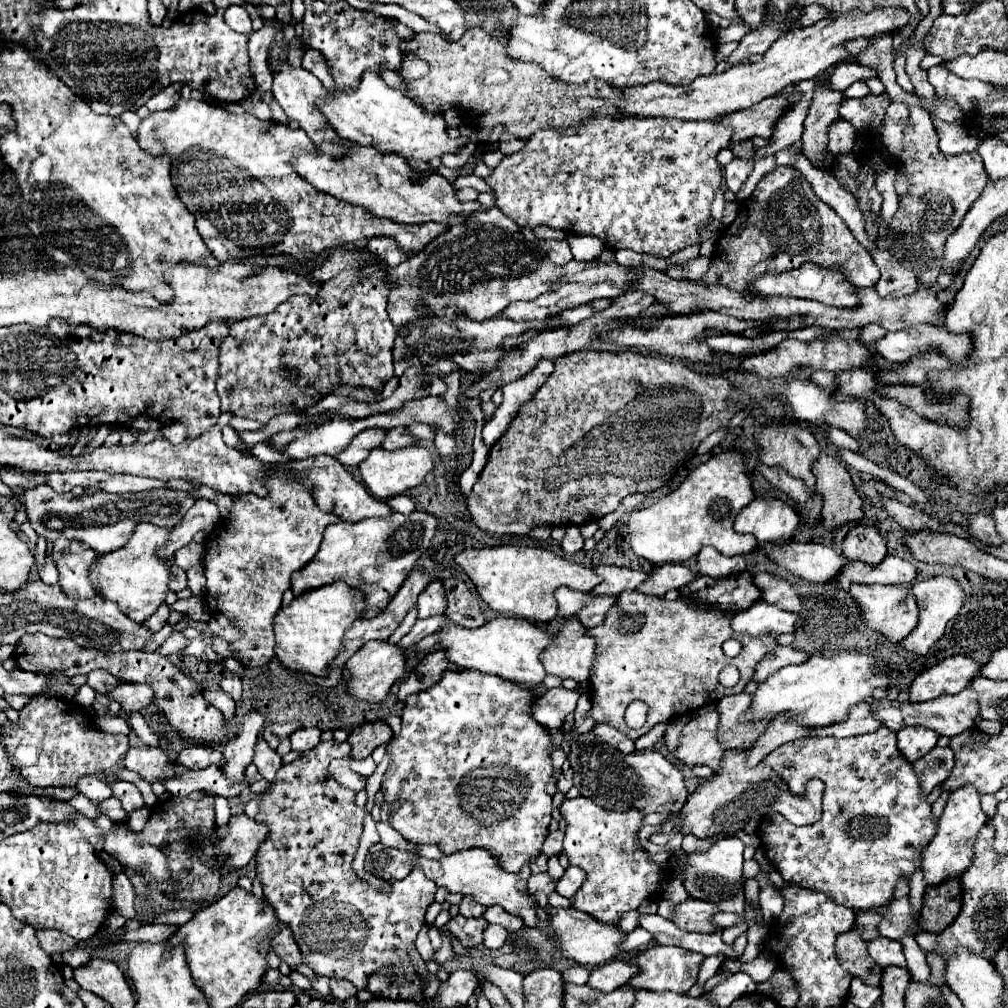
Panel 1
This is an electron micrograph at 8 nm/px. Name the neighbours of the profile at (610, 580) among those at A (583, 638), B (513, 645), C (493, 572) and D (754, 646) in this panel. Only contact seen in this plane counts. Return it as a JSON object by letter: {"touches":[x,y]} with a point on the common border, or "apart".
{"A":"apart","B":"apart","C":{"touches":[601,578]},"D":{"touches":[626,589]}}

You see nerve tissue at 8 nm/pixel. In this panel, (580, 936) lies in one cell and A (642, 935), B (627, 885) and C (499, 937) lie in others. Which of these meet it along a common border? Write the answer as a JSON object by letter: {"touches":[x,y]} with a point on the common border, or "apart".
{"A":{"touches":[623,942]},"B":{"touches":[594,916]},"C":"apart"}

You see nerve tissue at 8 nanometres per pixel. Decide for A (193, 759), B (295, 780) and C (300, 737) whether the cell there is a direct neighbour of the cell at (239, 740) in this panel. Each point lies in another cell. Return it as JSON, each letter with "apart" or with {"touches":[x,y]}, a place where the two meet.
{"A":{"touches":[223,757]},"B":"apart","C":"apart"}

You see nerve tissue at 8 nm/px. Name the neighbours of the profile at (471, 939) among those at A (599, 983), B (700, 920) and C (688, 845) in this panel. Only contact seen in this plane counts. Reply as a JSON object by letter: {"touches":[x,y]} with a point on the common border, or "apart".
{"A":"apart","B":"apart","C":"apart"}

